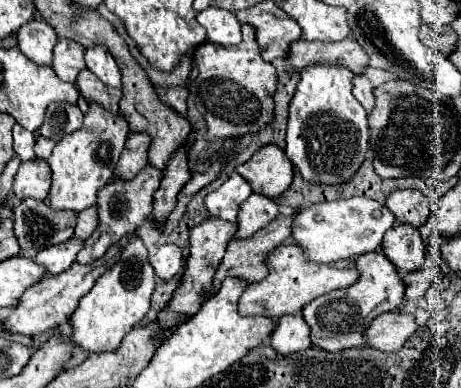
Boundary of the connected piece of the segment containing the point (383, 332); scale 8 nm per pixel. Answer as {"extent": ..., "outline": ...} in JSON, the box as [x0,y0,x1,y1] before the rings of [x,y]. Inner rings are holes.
{"extent":[364,311,418,351],"outline":[[[388,311],[378,315],[364,331],[366,345],[376,347],[378,351],[398,351],[410,335],[418,329],[412,315],[400,311]]]}

